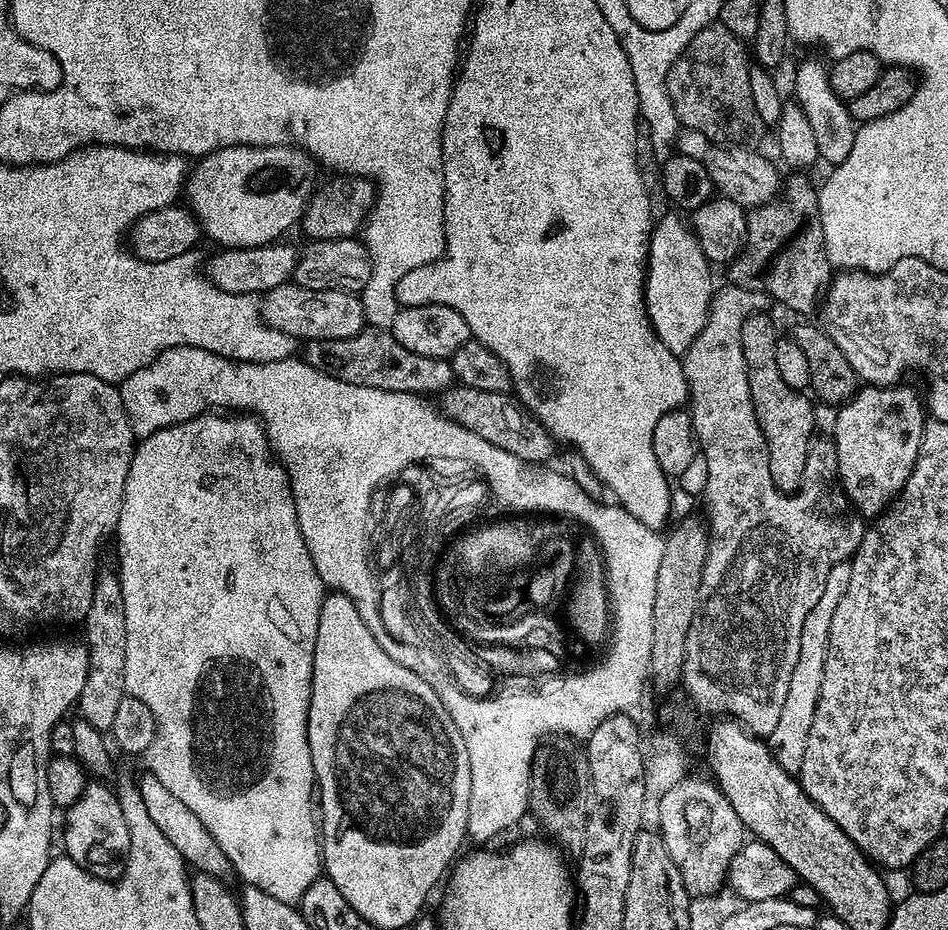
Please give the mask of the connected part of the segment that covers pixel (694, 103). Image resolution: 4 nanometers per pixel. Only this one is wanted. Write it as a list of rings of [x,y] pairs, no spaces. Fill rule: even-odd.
[[[714,22],[706,30],[698,30],[667,75],[670,102],[681,125],[706,134],[713,145],[756,146],[766,132],[750,95],[750,52],[744,48],[745,41],[730,34],[724,24]]]

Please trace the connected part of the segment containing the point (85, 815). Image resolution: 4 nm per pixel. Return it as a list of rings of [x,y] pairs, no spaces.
[[[89,782],[82,790],[78,802],[74,802],[66,810],[68,825],[64,828],[64,848],[69,860],[77,860],[84,865],[94,876],[103,880],[115,881],[124,874],[124,861],[128,858],[130,850],[130,830],[126,826],[126,814],[120,805],[120,797],[115,791],[107,788],[104,782]]]

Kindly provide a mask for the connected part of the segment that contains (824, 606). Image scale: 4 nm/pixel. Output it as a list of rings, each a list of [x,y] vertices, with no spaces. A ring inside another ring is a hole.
[[[847,563],[833,564],[826,578],[826,590],[822,590],[822,598],[818,598],[814,610],[806,614],[806,622],[802,622],[800,662],[794,666],[794,674],[790,674],[790,686],[786,690],[786,702],[782,706],[778,726],[774,726],[774,730],[766,737],[766,743],[772,749],[772,757],[780,763],[782,770],[793,774],[799,773],[802,758],[806,754],[806,738],[810,738],[810,722],[814,722],[814,710],[822,690],[824,645],[830,638],[830,622],[834,622],[834,610],[838,610],[838,602],[842,594],[846,594],[849,571]]]

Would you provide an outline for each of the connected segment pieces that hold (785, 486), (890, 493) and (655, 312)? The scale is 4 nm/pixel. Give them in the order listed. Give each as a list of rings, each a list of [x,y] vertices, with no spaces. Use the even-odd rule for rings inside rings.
[[[757,310],[742,322],[742,350],[746,358],[746,370],[750,382],[750,398],[756,407],[756,417],[764,438],[768,441],[768,465],[774,486],[785,494],[792,494],[804,481],[804,471],[808,461],[808,450],[814,443],[812,431],[816,428],[816,412],[805,393],[799,388],[786,386],[774,359],[778,339],[776,324],[768,317],[769,313]]]
[[[864,386],[836,416],[836,453],[840,485],[861,516],[875,518],[903,490],[916,465],[926,408],[905,386]]]
[[[668,216],[664,221],[657,223],[652,230],[652,242],[648,247],[648,267],[644,282],[644,304],[648,307],[648,316],[652,319],[652,328],[655,329],[660,341],[677,354],[683,354],[698,338],[702,326],[706,326],[708,309],[712,307],[714,287],[712,288],[712,272],[706,254],[700,249],[696,241],[696,233],[687,223],[684,224],[676,216]]]

